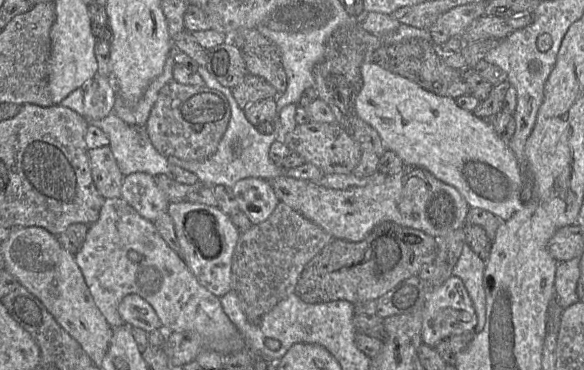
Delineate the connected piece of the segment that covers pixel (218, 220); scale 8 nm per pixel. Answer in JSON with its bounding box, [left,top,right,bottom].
[167,200,240,297]

